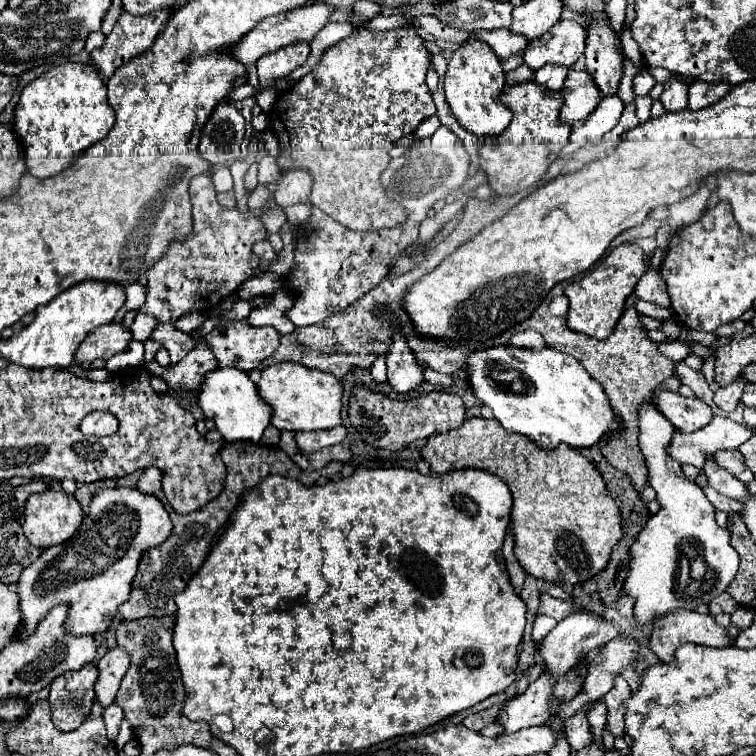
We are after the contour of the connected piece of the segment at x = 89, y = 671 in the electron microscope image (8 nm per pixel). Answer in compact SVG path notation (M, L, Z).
M86 664L80 670L64 672L50 686L50 708L52 722L58 730L70 732L78 728L88 716L94 704L94 682L98 678L98 670L94 664Z

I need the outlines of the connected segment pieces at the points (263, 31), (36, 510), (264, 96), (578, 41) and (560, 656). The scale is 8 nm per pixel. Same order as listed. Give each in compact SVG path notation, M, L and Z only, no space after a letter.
M316 2L316 4L310 4L308 8L296 8L292 12L286 12L284 16L268 16L268 20L262 20L236 48L232 48L232 56L236 56L236 60L244 60L244 65L248 70L248 83L254 88L258 88L256 63L260 56L274 52L282 46L294 44L294 42L312 42L314 36L330 22L330 14L332 14L330 4Z
M50 488L42 494L32 494L28 498L24 518L26 518L26 522L22 524L22 528L24 528L26 538L32 542L32 546L50 548L50 546L62 544L64 540L68 540L78 530L78 526L84 520L84 512L82 512L80 502L74 496L66 494L64 490L58 490L58 488L52 490Z
M268 88L266 90L258 90L255 99L257 104L261 107L262 111L267 113L274 105L276 97L276 91L272 90L272 88Z
M560 20L544 36L530 40L522 52L524 64L538 70L546 64L572 66L584 54L584 28L574 20Z
M578 612L578 614L570 614L568 618L560 620L552 632L548 632L548 636L544 636L538 644L536 644L536 650L538 654L542 656L544 664L546 664L546 670L548 670L548 676L552 680L560 680L574 664L576 660L582 656L582 654L588 654L600 646L604 646L606 642L610 642L612 638L618 636L618 630L614 624L606 622L606 620L596 620L594 616L586 614L586 612Z

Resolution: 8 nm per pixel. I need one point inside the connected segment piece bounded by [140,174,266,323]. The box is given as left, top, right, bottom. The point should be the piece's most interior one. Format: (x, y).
(217, 258)

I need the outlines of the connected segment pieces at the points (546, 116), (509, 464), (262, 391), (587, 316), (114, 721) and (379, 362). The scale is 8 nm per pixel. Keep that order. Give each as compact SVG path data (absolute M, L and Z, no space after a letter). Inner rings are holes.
M530 80L504 90L500 94L500 102L508 110L512 110L512 122L500 136L484 138L484 144L480 148L480 168L486 172L492 192L498 196L508 196L530 188L544 176L550 160L554 162L562 146L568 144L572 128L568 128L568 124L562 124L558 118L562 104L560 94L548 88L540 88L540 84L534 84Z
M466 418L464 424L446 434L434 434L422 448L422 458L430 464L434 474L444 474L456 468L480 468L500 476L512 492L512 536L514 536L514 556L520 566L536 576L550 582L580 584L590 580L608 564L612 546L620 540L620 510L616 508L600 472L594 464L584 458L576 448L568 444L558 444L552 450L542 450L536 442L526 436L508 432L500 428L494 418Z
M280 362L266 366L256 384L260 398L272 408L272 424L278 430L322 430L338 426L342 408L342 386L332 374L306 368L302 364Z
M620 244L614 248L604 260L600 260L594 270L588 274L576 278L570 282L564 290L564 294L570 300L570 310L566 316L568 328L574 332L588 334L592 338L604 340L612 334L618 318L622 316L624 302L626 298L634 292L638 280L646 272L646 262L644 262L644 250L638 244Z
M116 702L110 704L108 708L104 708L104 724L106 724L110 740L116 740L122 720L124 720L124 712L122 712L122 708Z
M376 356L374 364L372 364L372 378L376 382L386 382L386 362L384 362L384 356Z

